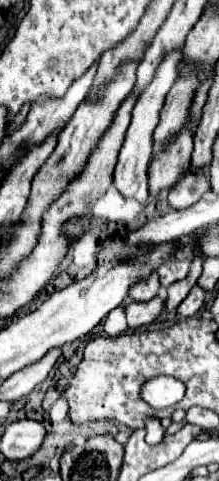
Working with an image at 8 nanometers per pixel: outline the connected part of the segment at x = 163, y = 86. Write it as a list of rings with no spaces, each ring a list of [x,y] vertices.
[[[182,50],[168,54],[164,58],[164,62],[158,66],[158,72],[156,72],[156,78],[152,80],[152,84],[136,100],[136,106],[134,106],[134,112],[132,112],[132,122],[128,126],[124,144],[122,144],[120,154],[118,154],[118,164],[114,168],[114,184],[116,184],[118,192],[126,198],[128,196],[136,198],[142,204],[148,204],[148,164],[150,164],[150,158],[152,158],[152,152],[154,152],[152,150],[152,146],[154,146],[152,132],[158,126],[158,116],[160,116],[162,106],[164,106],[164,98],[166,98],[168,90],[172,88],[172,84],[176,80],[176,70],[178,70],[180,58],[182,58]]]

